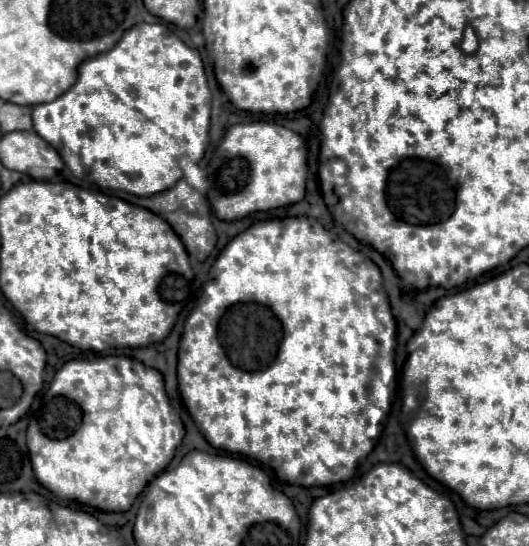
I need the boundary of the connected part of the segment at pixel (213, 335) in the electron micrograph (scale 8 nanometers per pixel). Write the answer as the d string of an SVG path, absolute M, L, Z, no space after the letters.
M302 216L254 222L248 230L240 232L228 242L228 246L220 252L218 260L210 268L210 280L204 285L196 307L185 322L178 350L178 390L204 438L214 448L226 450L230 454L242 454L270 466L278 482L296 484L304 488L330 486L336 482L346 482L354 476L356 466L374 449L375 442L382 433L381 425L390 412L395 388L398 387L396 366L400 366L400 352L396 352L397 325L382 288L382 274L378 266L362 252L352 250L342 240L338 240L338 246L334 234L330 234L316 218Z

